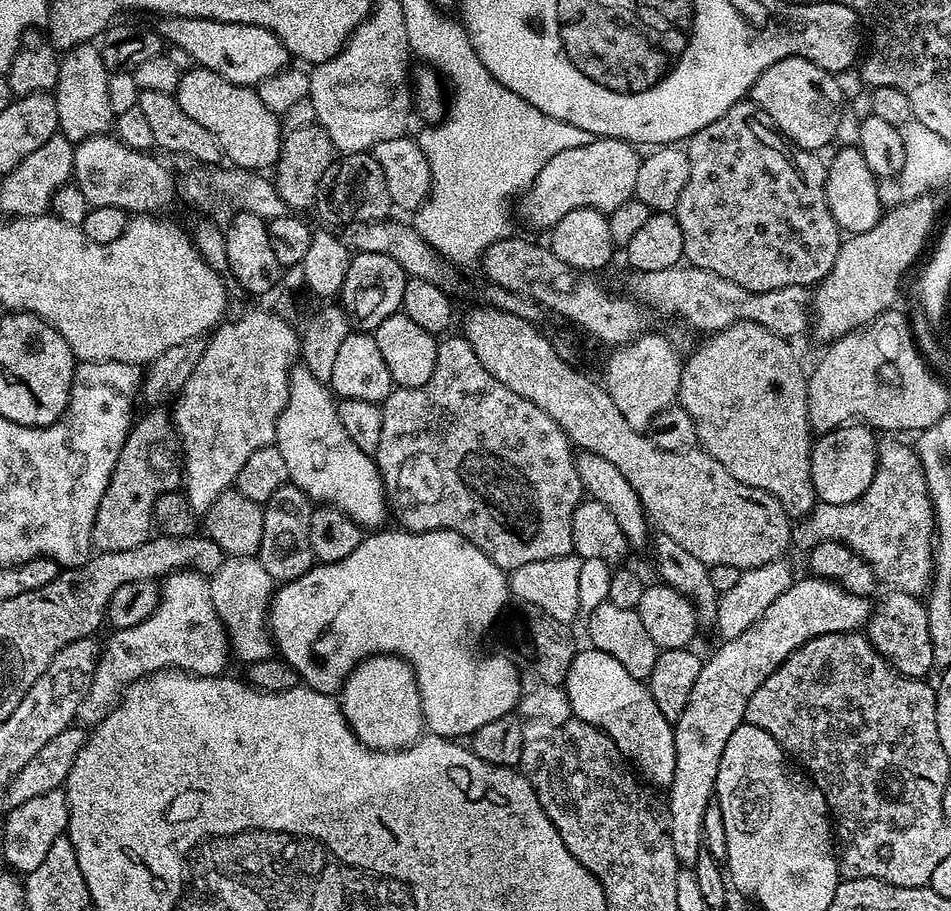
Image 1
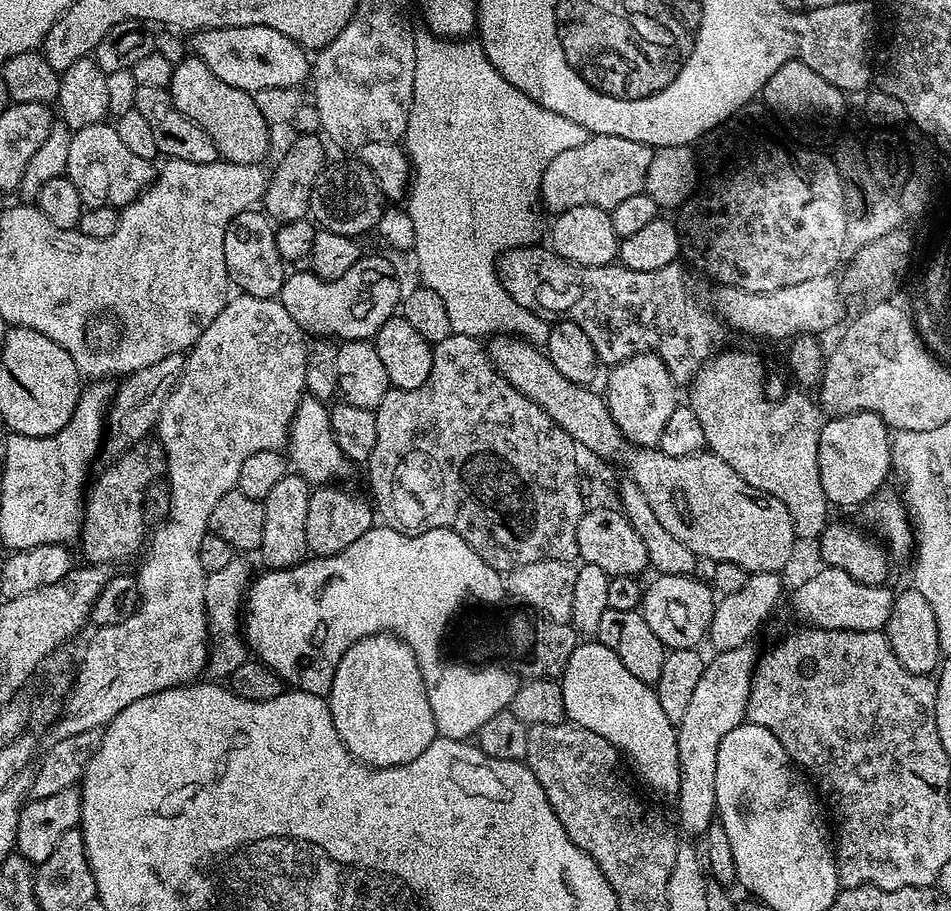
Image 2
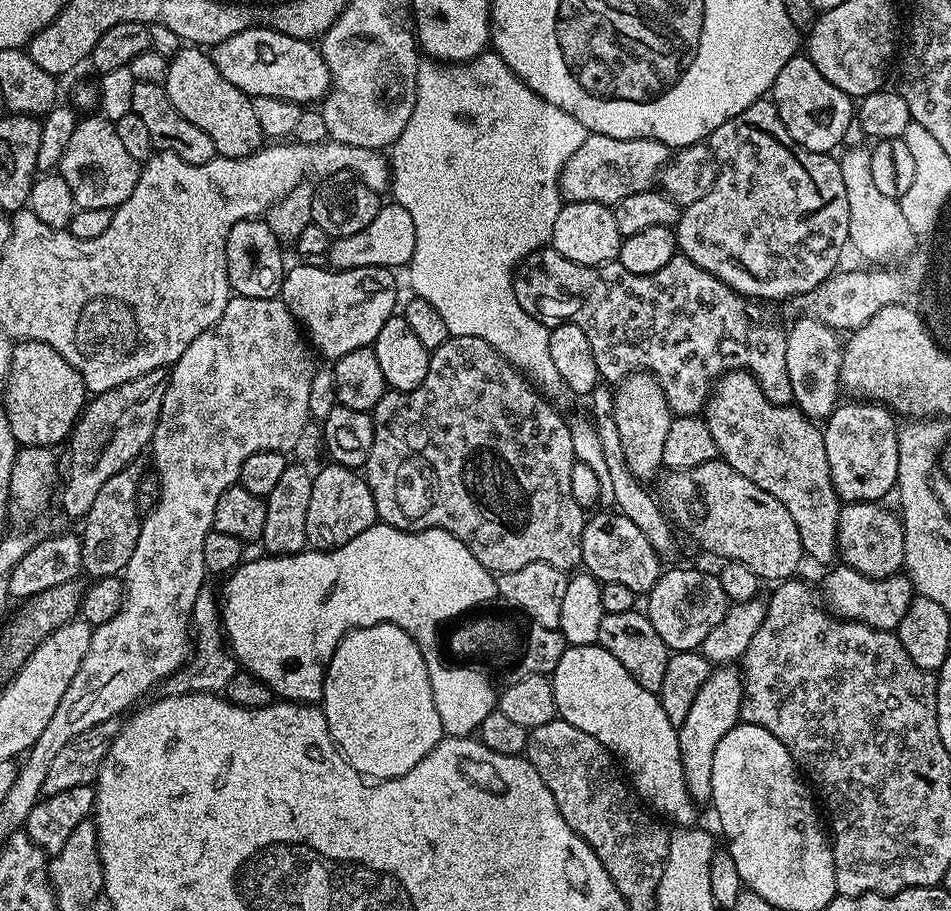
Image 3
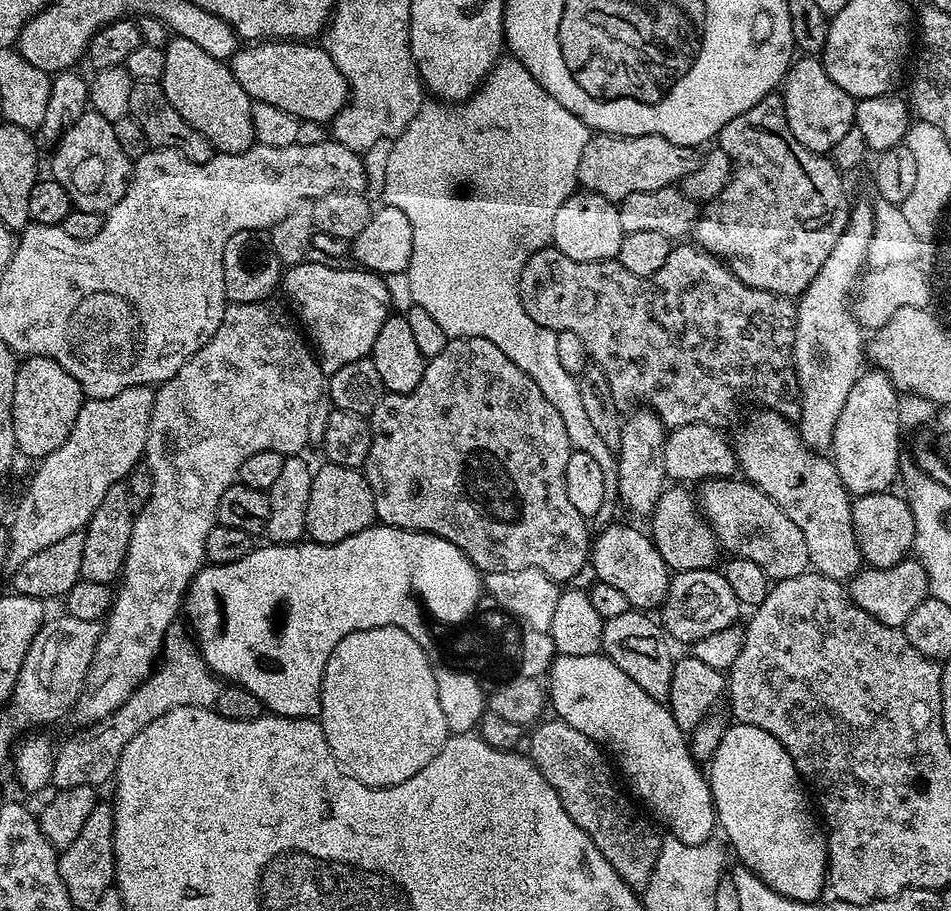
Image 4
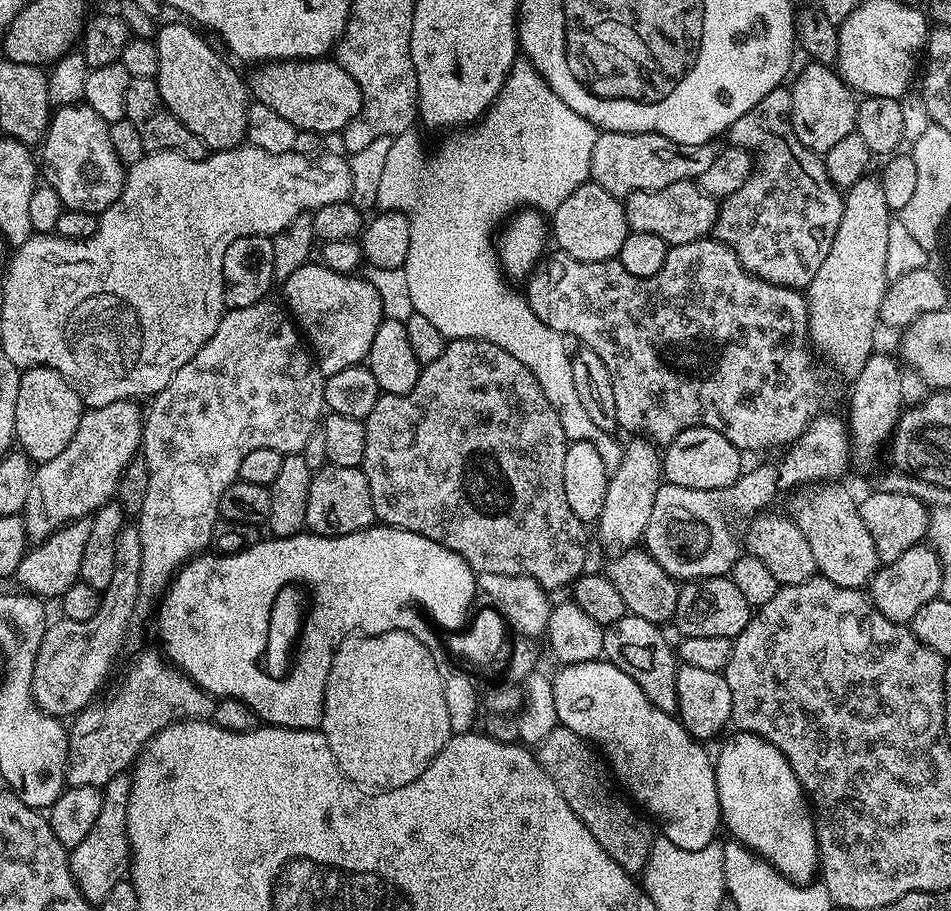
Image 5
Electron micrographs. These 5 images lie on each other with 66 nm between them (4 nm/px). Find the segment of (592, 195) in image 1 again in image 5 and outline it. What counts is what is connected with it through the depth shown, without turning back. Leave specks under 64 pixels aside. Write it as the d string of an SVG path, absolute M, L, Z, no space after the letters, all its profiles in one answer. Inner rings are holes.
M601 131L590 158L590 180L621 198L638 190L662 190L662 186L670 186L670 182L695 181L706 174L720 151L715 143L686 146L657 132Z

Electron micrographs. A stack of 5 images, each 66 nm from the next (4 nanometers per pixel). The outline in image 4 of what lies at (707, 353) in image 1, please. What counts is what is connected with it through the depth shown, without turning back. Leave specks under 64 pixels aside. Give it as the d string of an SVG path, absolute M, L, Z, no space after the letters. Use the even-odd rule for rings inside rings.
M771 410L761 413L749 428L737 430L736 440L734 436L736 462L743 479L762 489L784 511L786 518L790 518L790 522L794 522L794 526L802 530L802 538L806 538L808 563L815 571L821 572L826 578L841 582L851 580L862 568L860 547L852 525L853 497L846 490L846 486L842 486L842 478L838 478L838 470L831 459L809 448L800 437L799 427L789 417L780 416Z

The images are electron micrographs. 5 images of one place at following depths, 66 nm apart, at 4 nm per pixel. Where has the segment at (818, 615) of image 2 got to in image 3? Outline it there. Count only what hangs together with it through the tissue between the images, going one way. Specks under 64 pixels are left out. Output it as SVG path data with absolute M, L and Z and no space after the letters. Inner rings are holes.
M833 567L831 569L833 572L824 580L822 600L827 611L834 616L839 616L841 620L857 620L860 624L868 624L871 628L883 632L895 630L902 622L908 607L912 605L914 589L907 575L897 574L875 580L853 568L839 567Z

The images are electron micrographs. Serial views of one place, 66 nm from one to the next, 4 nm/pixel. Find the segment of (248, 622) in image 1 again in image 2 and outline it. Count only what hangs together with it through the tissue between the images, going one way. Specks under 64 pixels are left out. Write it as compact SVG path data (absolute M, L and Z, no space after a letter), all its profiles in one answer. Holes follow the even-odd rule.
M234 558L233 560L231 560L229 565L224 567L223 570L214 570L213 572L207 573L206 575L206 594L204 595L204 605L206 606L206 618L208 619L208 663L206 667L206 672L208 676L209 674L212 675L209 677L211 677L211 679L216 682L227 681L229 677L233 674L234 670L238 669L238 666L242 665L242 663L245 662L246 659L246 641L242 631L242 609L246 599L246 589L250 581L253 579L254 572L251 572L251 570L248 569L247 566L244 565L243 562L240 560L243 559Z

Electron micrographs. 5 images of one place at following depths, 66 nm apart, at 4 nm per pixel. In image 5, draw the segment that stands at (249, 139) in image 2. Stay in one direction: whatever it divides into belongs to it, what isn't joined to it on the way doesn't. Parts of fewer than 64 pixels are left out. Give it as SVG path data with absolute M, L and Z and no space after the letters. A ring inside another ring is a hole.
M191 23L159 25L154 41L158 50L158 74L154 77L158 90L162 94L162 102L170 106L170 110L186 130L190 130L212 152L227 152L230 148L241 147L248 134L248 106L250 92L246 80L239 76L202 37Z

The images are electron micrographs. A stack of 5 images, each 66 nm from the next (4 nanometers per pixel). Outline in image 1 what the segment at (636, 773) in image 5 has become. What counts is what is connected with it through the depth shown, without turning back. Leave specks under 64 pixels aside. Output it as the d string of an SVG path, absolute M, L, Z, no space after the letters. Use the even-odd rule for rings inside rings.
M584 646L570 662L562 687L568 694L573 717L605 732L621 756L649 785L671 784L674 778L674 724L662 718L662 710L658 710L645 681L628 673L618 658Z

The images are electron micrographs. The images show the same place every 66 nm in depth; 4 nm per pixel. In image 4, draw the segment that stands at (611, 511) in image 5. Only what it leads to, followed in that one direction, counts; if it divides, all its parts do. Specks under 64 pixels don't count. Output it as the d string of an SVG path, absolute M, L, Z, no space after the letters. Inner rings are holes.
M651 410L633 411L622 426L622 446L616 458L614 492L615 495L620 495L621 502L636 516L647 517L656 507L658 498L665 490L668 480L666 454L664 453L665 439L664 424Z

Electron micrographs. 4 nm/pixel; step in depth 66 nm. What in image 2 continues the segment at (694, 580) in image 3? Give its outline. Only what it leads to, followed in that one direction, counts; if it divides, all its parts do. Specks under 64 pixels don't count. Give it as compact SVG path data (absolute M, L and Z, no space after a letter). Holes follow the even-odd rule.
M696 574L690 576L657 575L656 580L650 581L644 588L644 596L640 600L638 611L643 616L646 626L650 626L650 630L654 630L658 642L662 642L665 649L696 648L700 646L700 643L702 645L705 643L708 627L714 618L718 596L707 579L699 580L698 577L699 575Z

